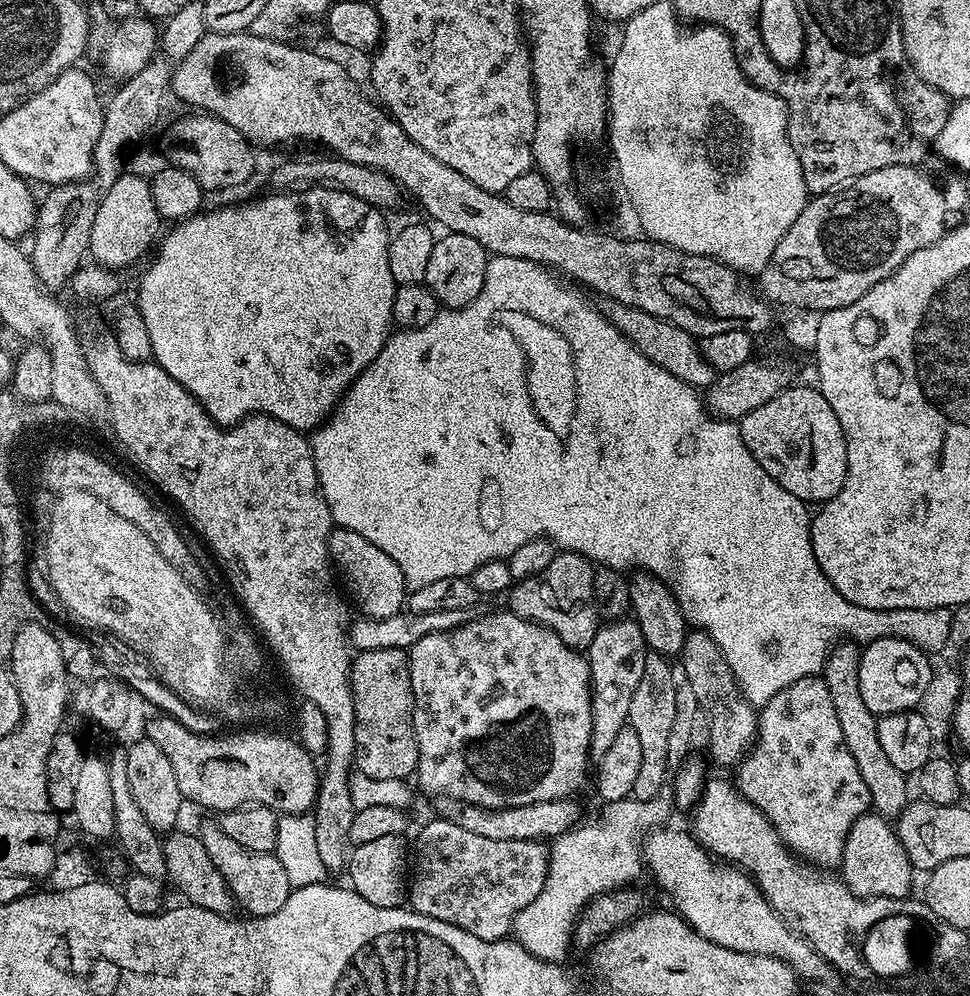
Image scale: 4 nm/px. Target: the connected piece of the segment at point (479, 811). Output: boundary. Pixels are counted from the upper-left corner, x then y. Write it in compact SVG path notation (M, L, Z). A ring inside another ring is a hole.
M565 798L550 802L534 802L530 806L494 809L479 808L473 804L461 807L459 803L448 802L445 803L443 815L448 818L458 817L462 830L470 830L470 834L482 834L482 838L494 838L498 842L515 840L551 842L581 823L582 815L580 816L580 808L575 804L576 802L575 799Z

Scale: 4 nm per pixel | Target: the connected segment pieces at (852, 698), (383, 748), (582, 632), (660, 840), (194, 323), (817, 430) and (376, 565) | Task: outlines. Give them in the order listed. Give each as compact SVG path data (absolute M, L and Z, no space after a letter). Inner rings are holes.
M851 642L837 644L824 663L822 675L826 690L830 690L830 698L834 701L834 710L838 714L838 726L842 726L846 750L850 750L854 762L858 762L858 774L862 774L862 782L866 782L866 790L870 790L871 807L885 818L896 818L910 803L908 784L904 781L907 779L905 773L898 771L886 758L886 753L878 742L878 717L867 708L865 700L862 699L862 690L858 690L860 653L861 649Z
M403 648L370 650L352 661L352 697L356 715L356 747L360 753L354 764L372 780L404 780L418 766L418 742L412 725L412 683L408 652Z
M561 551L542 570L542 574L531 576L525 580L517 580L507 593L507 611L515 616L526 618L532 624L541 624L549 628L566 646L577 650L586 650L590 642L594 642L594 634L602 626L601 617L597 613L594 594L594 565L591 560L576 552Z
M669 826L661 827L647 833L642 844L642 860L652 871L660 888L672 899L671 907L702 938L714 942L718 946L726 946L726 950L734 950L742 954L762 954L770 958L778 958L786 962L796 971L797 977L808 980L828 980L834 975L833 967L804 941L798 933L792 931L788 924L770 906L770 902L760 893L760 887L747 872L735 867L725 866L717 862L706 849L696 841L691 831L675 832Z
M309 186L299 189L295 194L272 195L276 196L256 200L253 204L240 204L237 208L216 208L213 212L201 210L195 216L173 223L169 227L172 229L163 233L155 249L156 257L154 252L152 265L145 270L144 277L140 280L138 307L150 336L155 363L204 407L213 422L231 426L240 423L249 414L263 414L273 416L278 422L286 422L286 426L308 434L332 415L333 408L340 403L344 393L378 356L389 338L394 324L394 294L398 287L390 274L388 261L390 231L384 225L385 213L381 209L337 188Z
M819 387L782 390L782 394L770 398L758 410L750 410L738 423L746 450L750 450L758 466L799 500L823 502L842 490L848 469L846 438L838 414L834 414Z
M335 527L328 539L328 554L335 569L344 578L345 591L350 592L359 612L367 619L388 618L403 609L408 587L398 564L384 550L367 542L357 531Z

